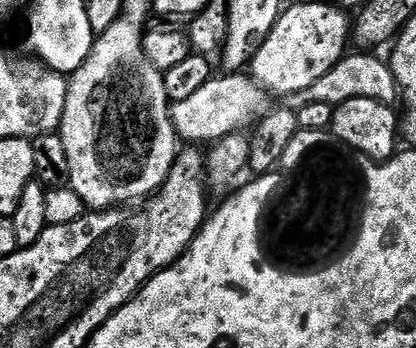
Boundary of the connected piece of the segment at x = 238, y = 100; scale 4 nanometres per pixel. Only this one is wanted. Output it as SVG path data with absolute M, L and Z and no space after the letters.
M228 72L223 76L225 78L213 76L206 84L202 84L202 88L198 88L198 92L194 92L194 96L190 96L190 100L171 103L172 123L177 135L183 141L185 138L185 143L215 144L221 138L244 128L240 126L251 127L269 112L270 94L255 78L244 72Z

